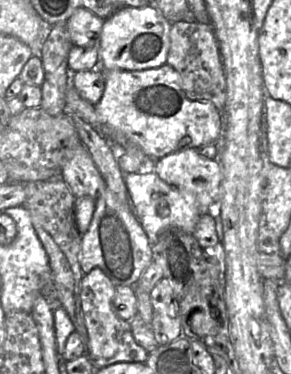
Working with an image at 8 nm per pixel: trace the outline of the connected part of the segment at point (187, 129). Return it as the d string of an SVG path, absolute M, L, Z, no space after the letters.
M164 64L157 68L126 71L101 69L105 88L100 101L94 106L99 123L106 129L120 134L155 160L187 148L199 148L216 143L223 135L224 113L209 101L193 101L186 98L181 87L181 76Z

